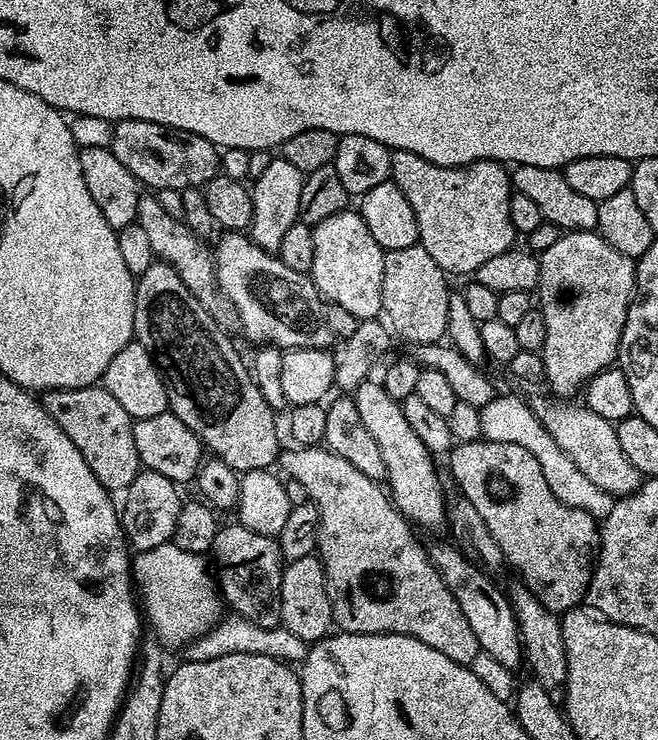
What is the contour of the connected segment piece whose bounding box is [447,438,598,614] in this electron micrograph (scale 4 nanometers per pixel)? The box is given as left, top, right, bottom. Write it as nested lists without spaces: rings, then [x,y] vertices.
[[[481,438],[469,444],[456,444],[447,460],[460,487],[459,495],[482,514],[482,522],[486,522],[486,530],[494,534],[494,542],[498,542],[507,567],[520,575],[517,576],[519,583],[532,591],[552,613],[563,614],[577,607],[587,597],[588,584],[592,581],[594,557],[598,552],[597,517],[554,498],[550,486],[546,486],[546,474],[542,474],[542,466],[538,466],[538,458],[534,458],[530,450],[522,450],[522,446]]]

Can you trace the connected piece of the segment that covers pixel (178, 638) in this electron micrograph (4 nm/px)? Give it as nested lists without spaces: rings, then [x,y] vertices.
[[[176,550],[176,584],[164,584],[164,588],[139,588],[138,594],[145,619],[156,634],[155,639],[163,649],[176,651],[189,641],[201,636],[213,627],[221,617],[222,600],[215,579],[210,578],[205,560],[199,553]]]

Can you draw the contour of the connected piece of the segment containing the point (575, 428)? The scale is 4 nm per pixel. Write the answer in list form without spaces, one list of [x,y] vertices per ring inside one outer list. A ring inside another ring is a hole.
[[[551,394],[529,395],[527,401],[534,410],[538,422],[546,426],[554,442],[562,446],[562,450],[572,459],[574,466],[578,466],[578,470],[582,470],[582,474],[586,474],[586,478],[590,478],[594,486],[606,490],[614,498],[629,496],[640,488],[640,472],[632,465],[630,458],[626,458],[626,453],[618,442],[616,424],[613,421],[602,418],[602,414],[594,414],[594,410],[590,410],[583,403],[572,404],[576,402],[569,402]]]

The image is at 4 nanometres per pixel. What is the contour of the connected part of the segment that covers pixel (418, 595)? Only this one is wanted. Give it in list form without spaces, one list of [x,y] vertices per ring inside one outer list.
[[[326,446],[291,447],[292,448],[285,447],[283,451],[281,451],[278,457],[278,468],[285,477],[302,482],[302,486],[306,486],[309,501],[316,504],[317,510],[320,511],[318,555],[320,563],[324,566],[326,594],[332,603],[332,619],[335,627],[342,632],[365,632],[366,634],[389,632],[390,634],[413,636],[414,638],[418,638],[418,642],[426,642],[426,646],[430,646],[434,650],[442,650],[442,654],[446,654],[446,658],[450,658],[450,662],[458,662],[459,664],[471,666],[474,662],[474,658],[481,651],[478,646],[478,638],[474,638],[474,630],[470,630],[470,622],[466,622],[466,618],[462,615],[462,610],[458,606],[454,594],[450,594],[450,590],[446,590],[446,582],[442,582],[438,570],[430,562],[427,547],[425,547],[423,543],[420,545],[419,542],[416,541],[416,536],[412,533],[413,525],[396,509],[396,505],[392,502],[391,495],[389,495],[377,481],[366,478],[366,474],[362,474],[362,470],[357,470],[350,462],[346,462],[346,458],[338,458],[338,454],[334,454]]]

